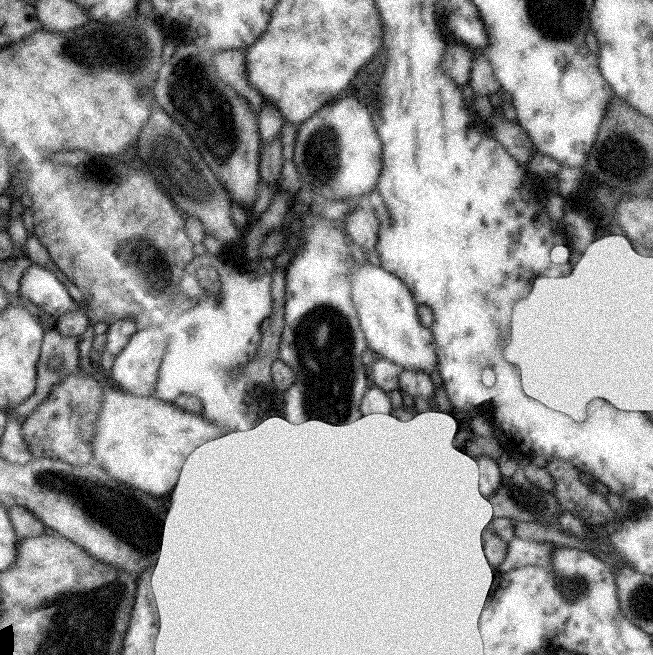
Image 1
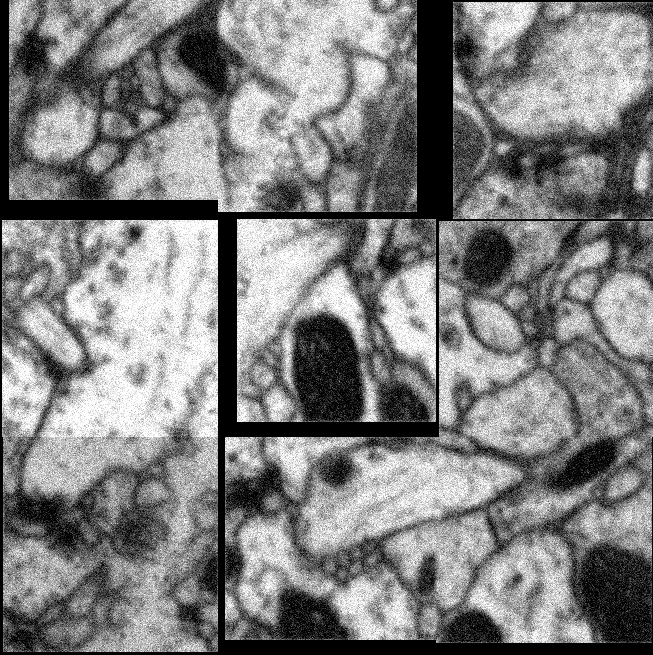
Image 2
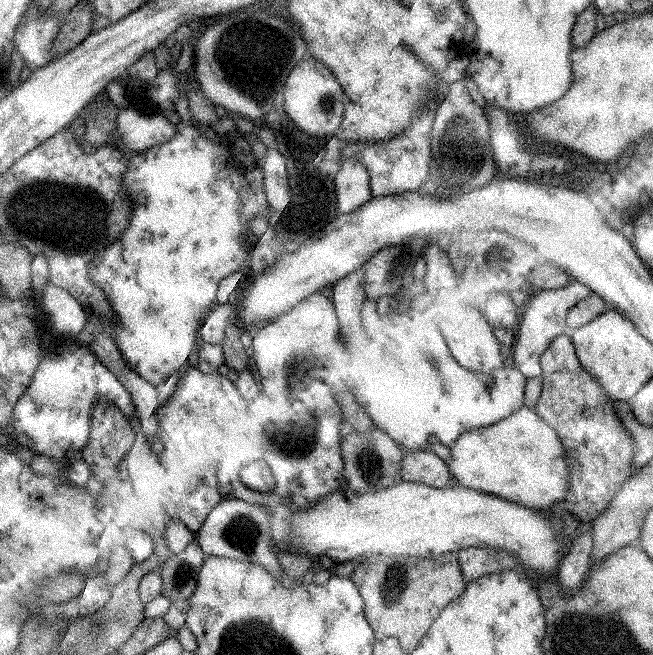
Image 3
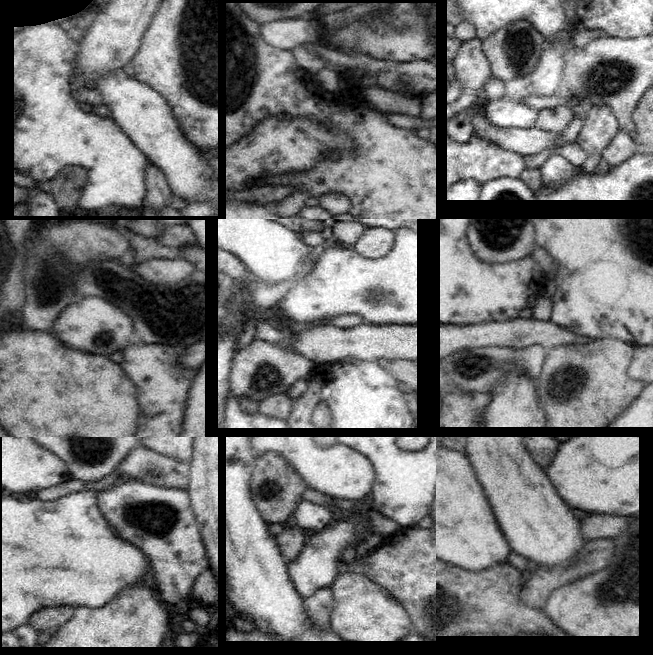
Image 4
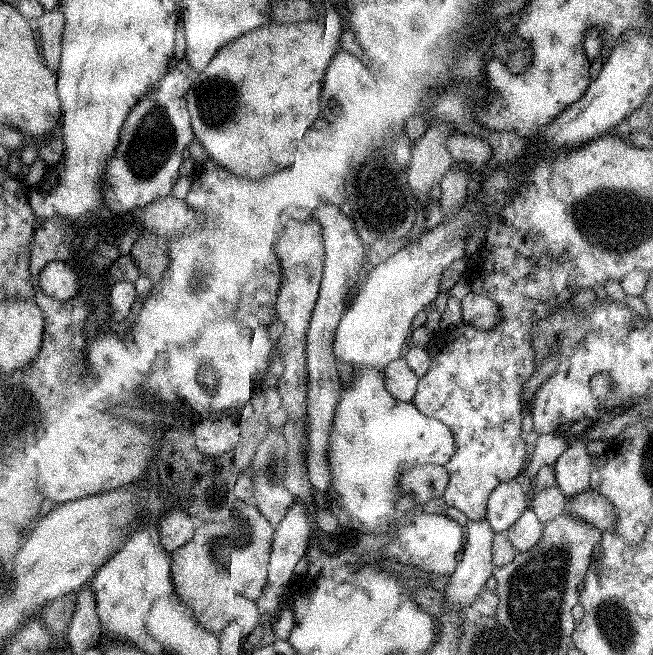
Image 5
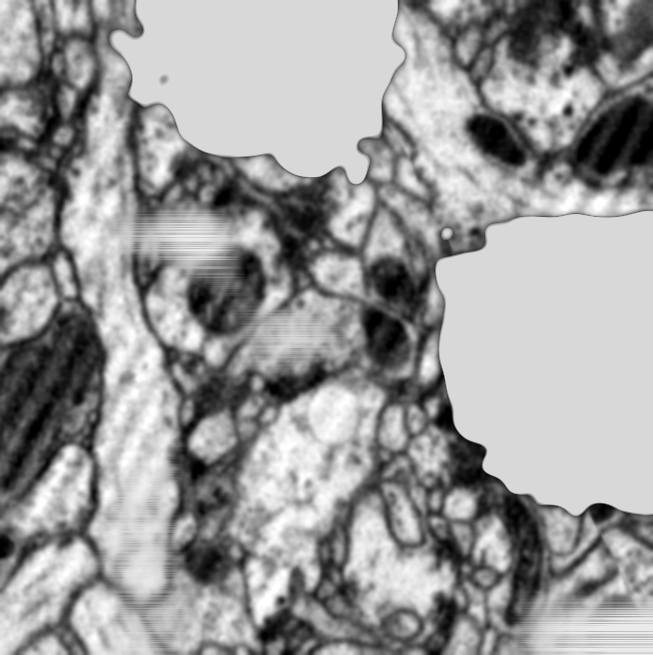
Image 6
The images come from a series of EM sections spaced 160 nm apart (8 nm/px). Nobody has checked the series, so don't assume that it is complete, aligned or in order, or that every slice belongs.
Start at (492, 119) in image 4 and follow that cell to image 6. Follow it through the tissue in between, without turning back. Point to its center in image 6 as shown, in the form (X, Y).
(492, 543)

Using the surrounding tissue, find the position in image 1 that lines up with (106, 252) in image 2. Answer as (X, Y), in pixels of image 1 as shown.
(523, 238)

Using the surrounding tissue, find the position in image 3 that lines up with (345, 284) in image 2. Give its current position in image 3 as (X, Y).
(334, 299)

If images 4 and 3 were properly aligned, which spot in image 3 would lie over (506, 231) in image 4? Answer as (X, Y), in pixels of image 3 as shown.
(244, 535)

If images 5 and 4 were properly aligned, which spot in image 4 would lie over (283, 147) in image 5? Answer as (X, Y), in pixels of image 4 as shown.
(115, 388)

